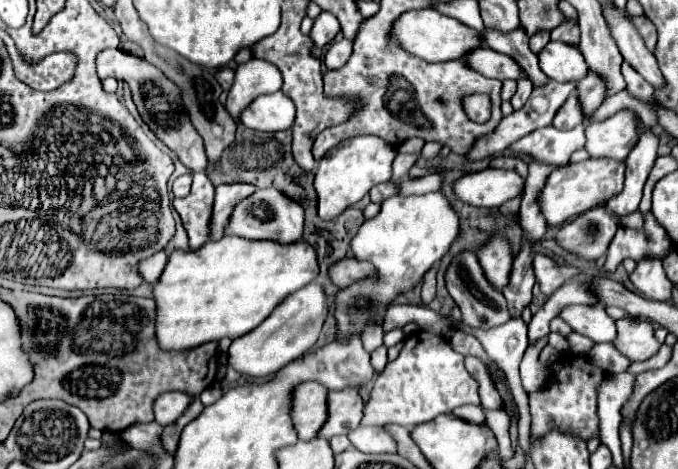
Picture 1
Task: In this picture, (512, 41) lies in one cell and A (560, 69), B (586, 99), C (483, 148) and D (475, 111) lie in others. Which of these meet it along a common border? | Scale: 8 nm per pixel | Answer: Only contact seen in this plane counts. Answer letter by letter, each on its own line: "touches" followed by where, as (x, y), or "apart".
A: touches (541, 68)
B: apart
C: touches (541, 85)
D: apart

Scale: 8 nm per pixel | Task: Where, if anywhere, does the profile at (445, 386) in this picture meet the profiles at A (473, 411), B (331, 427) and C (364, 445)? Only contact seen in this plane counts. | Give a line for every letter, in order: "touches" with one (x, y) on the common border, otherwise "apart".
A: touches (464, 404)
B: touches (362, 414)
C: touches (372, 424)

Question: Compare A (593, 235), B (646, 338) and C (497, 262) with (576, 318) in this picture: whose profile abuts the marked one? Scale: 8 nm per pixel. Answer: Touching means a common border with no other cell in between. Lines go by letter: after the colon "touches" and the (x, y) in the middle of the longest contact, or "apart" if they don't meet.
A: apart
B: touches (616, 330)
C: apart

